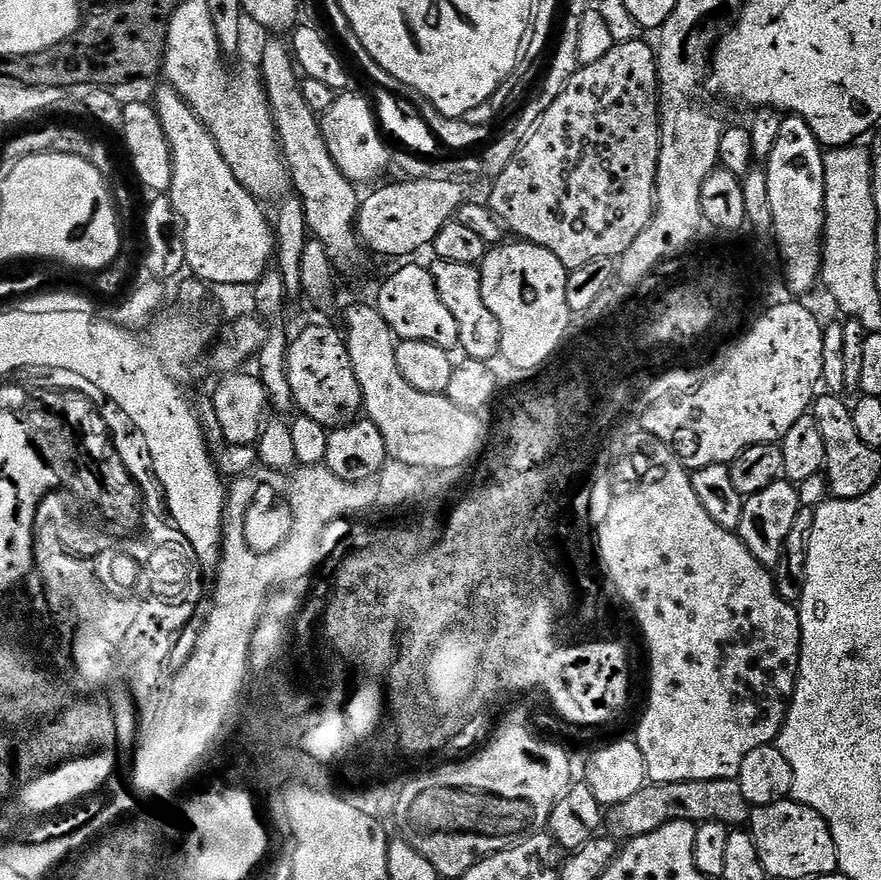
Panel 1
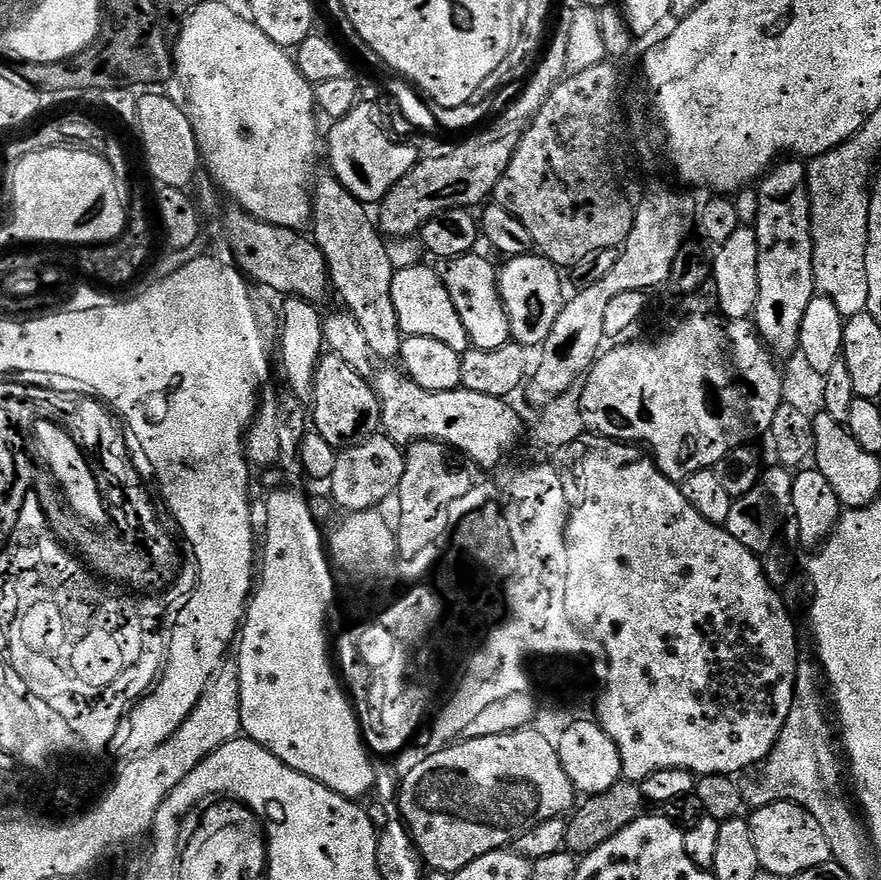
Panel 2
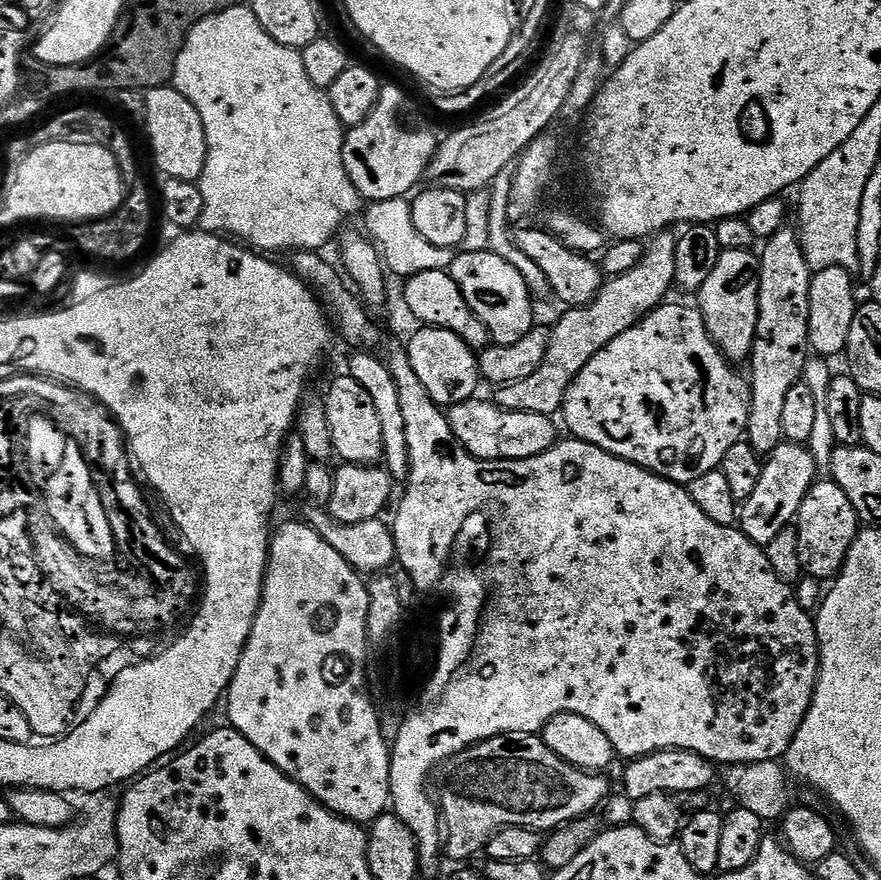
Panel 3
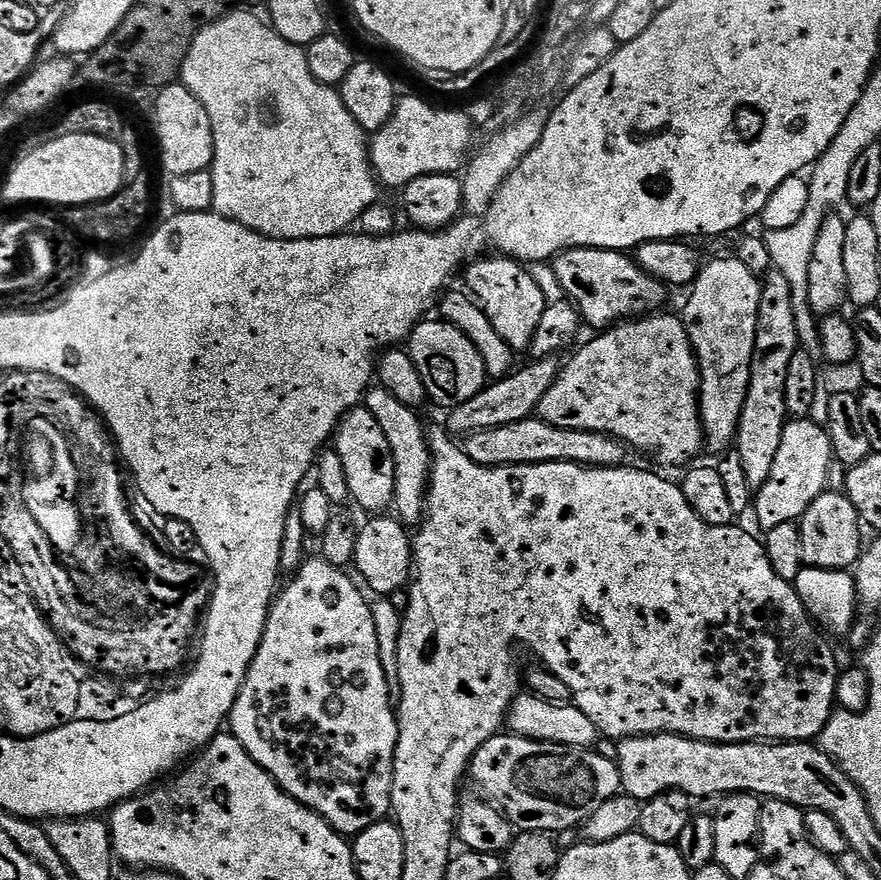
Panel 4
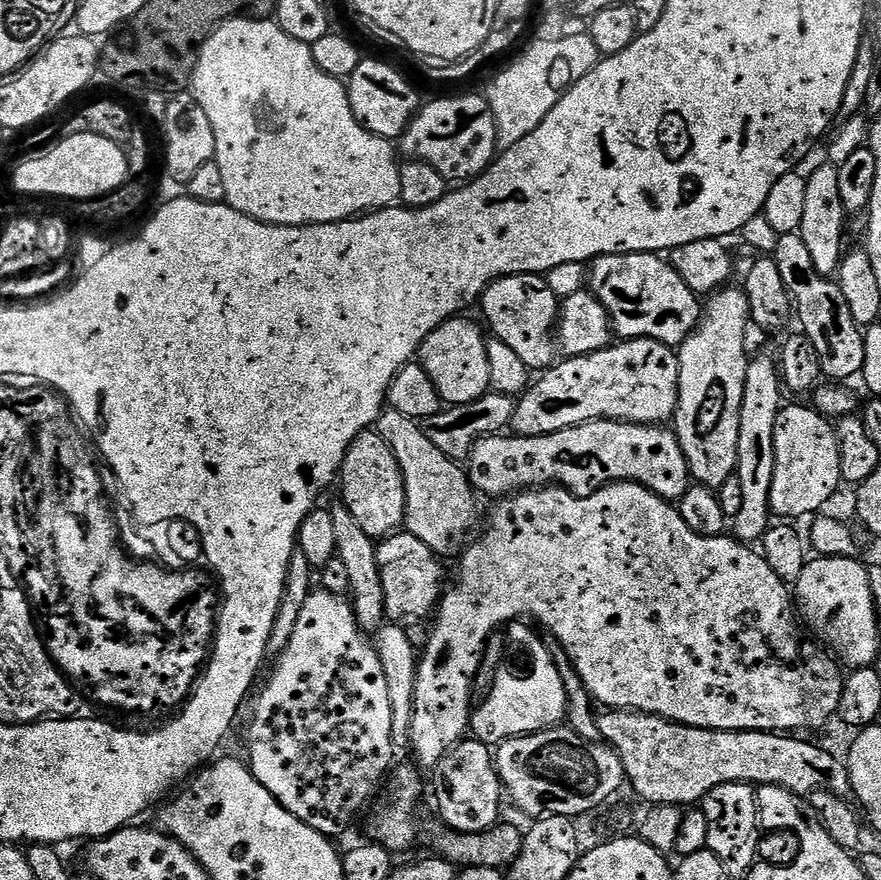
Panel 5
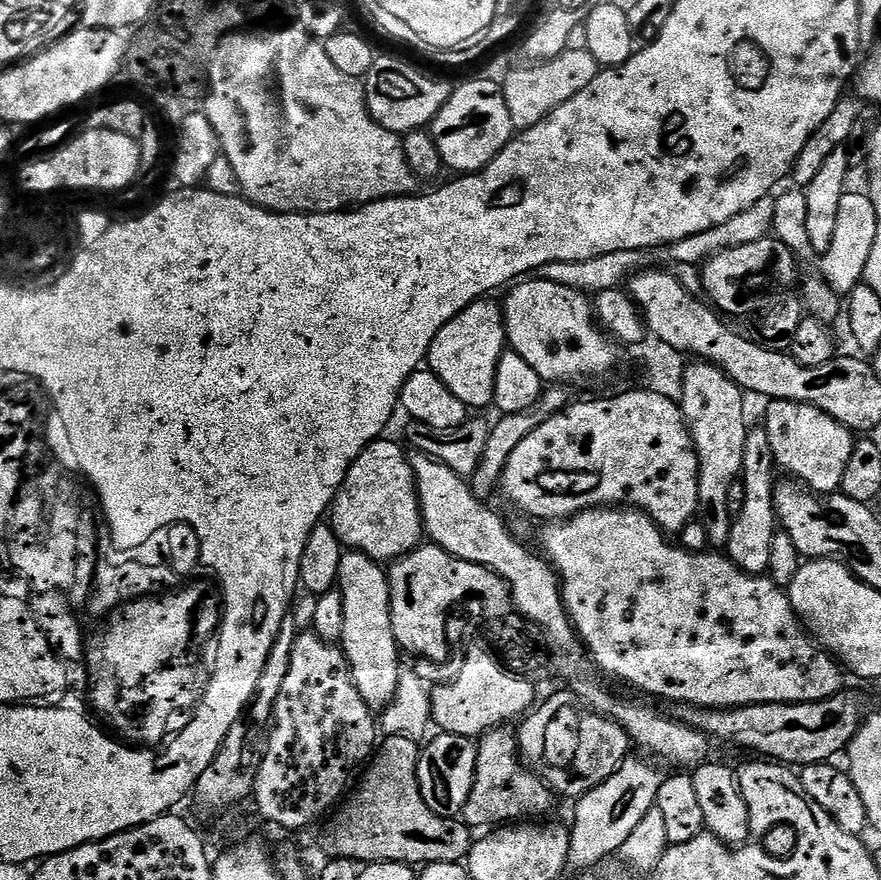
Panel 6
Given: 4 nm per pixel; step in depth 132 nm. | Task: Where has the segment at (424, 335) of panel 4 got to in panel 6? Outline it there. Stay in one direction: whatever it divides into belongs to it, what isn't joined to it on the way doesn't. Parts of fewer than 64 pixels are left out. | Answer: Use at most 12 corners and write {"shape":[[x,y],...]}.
{"shape":[[466,306],[427,367],[469,410],[489,407],[506,351],[504,309]]}

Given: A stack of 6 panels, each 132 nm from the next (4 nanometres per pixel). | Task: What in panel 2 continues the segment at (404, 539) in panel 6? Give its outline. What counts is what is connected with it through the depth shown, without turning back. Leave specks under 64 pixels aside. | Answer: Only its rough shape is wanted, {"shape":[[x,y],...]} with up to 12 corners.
{"shape":[[340,356],[314,374],[310,420],[337,450],[381,431],[376,389]]}

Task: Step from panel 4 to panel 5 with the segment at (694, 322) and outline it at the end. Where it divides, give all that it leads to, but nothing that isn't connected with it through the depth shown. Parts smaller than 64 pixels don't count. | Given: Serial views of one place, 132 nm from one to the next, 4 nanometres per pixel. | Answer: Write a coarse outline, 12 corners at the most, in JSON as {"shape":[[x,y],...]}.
{"shape":[[743,287],[707,297],[678,348],[689,477],[736,475],[750,359]]}

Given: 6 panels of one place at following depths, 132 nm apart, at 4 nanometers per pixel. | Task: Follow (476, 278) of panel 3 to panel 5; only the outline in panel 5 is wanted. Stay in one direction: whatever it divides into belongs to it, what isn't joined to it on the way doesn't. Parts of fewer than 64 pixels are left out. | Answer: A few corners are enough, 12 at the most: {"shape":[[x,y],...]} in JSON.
{"shape":[[540,274],[502,276],[478,301],[529,370],[558,356],[561,301]]}

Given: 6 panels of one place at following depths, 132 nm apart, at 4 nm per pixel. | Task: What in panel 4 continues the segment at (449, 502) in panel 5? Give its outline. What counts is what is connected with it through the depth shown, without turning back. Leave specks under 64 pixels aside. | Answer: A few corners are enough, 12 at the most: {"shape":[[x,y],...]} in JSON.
{"shape":[[373,386],[362,401],[394,454],[395,519],[419,525],[432,451],[415,408]]}

